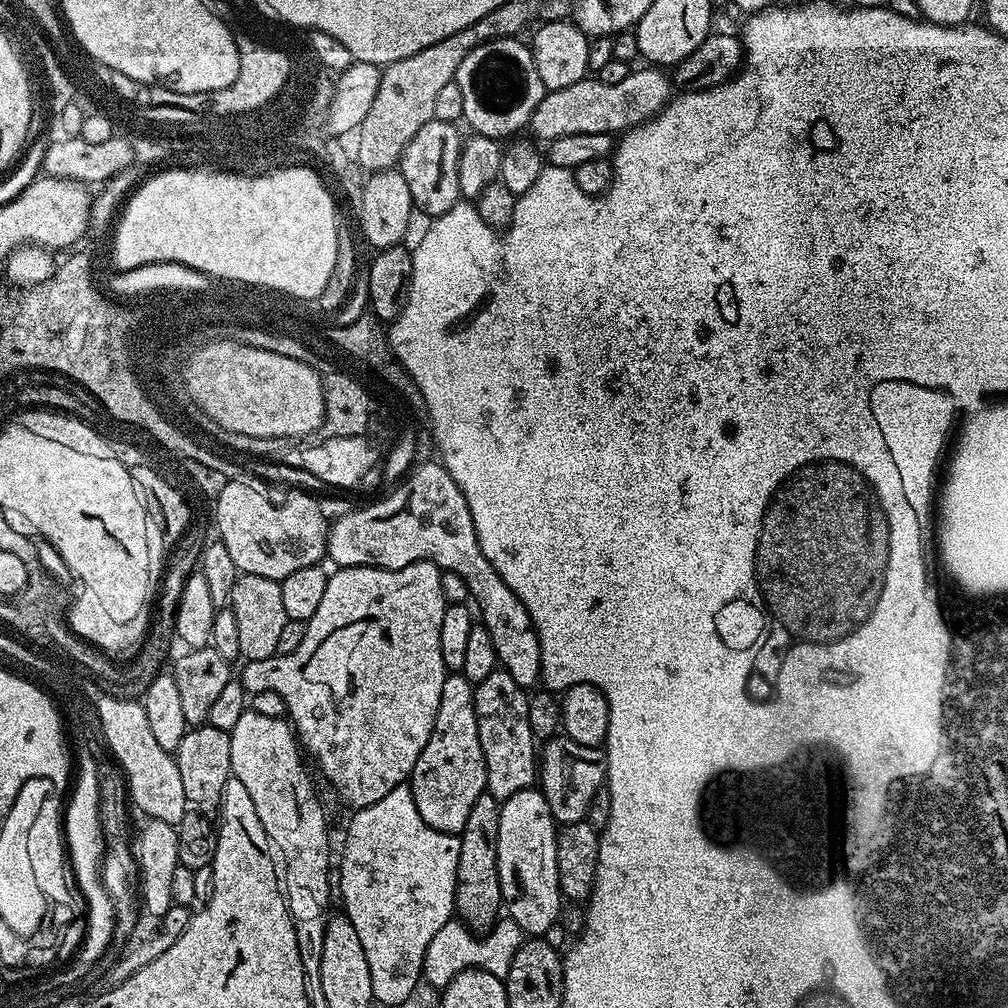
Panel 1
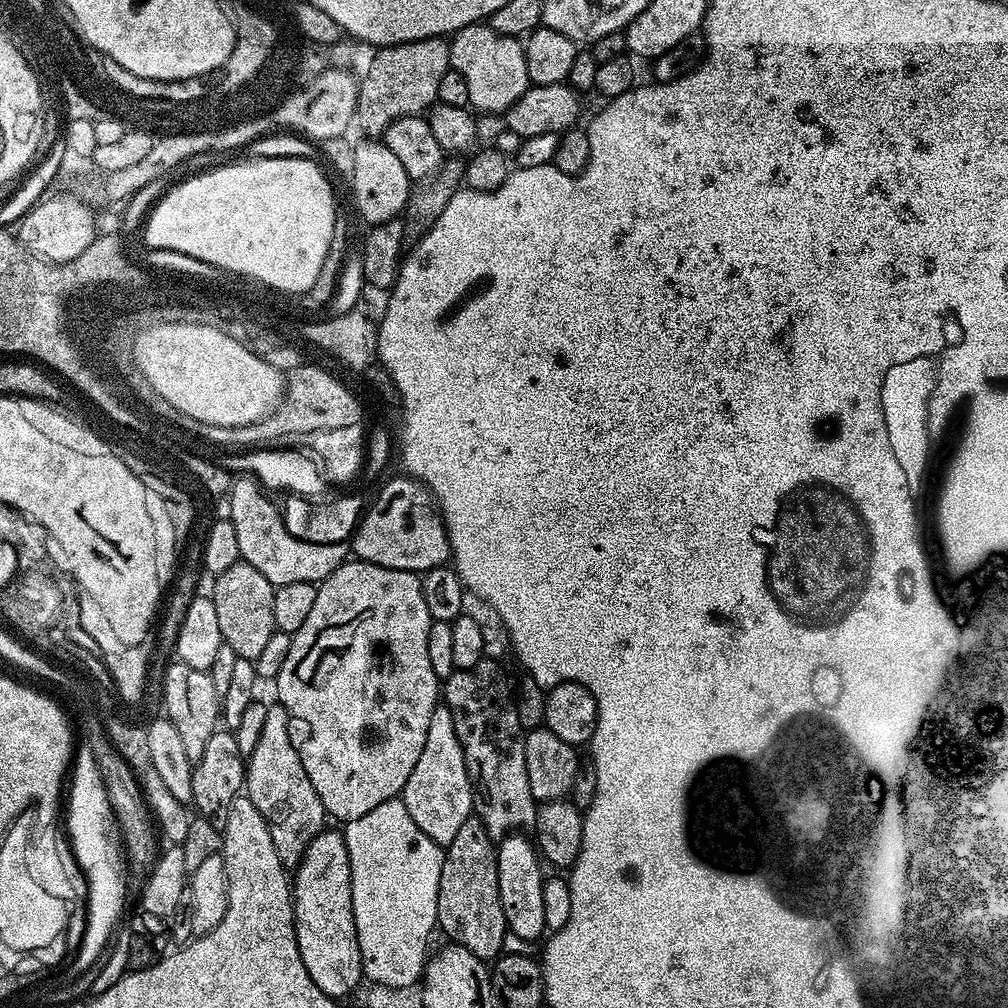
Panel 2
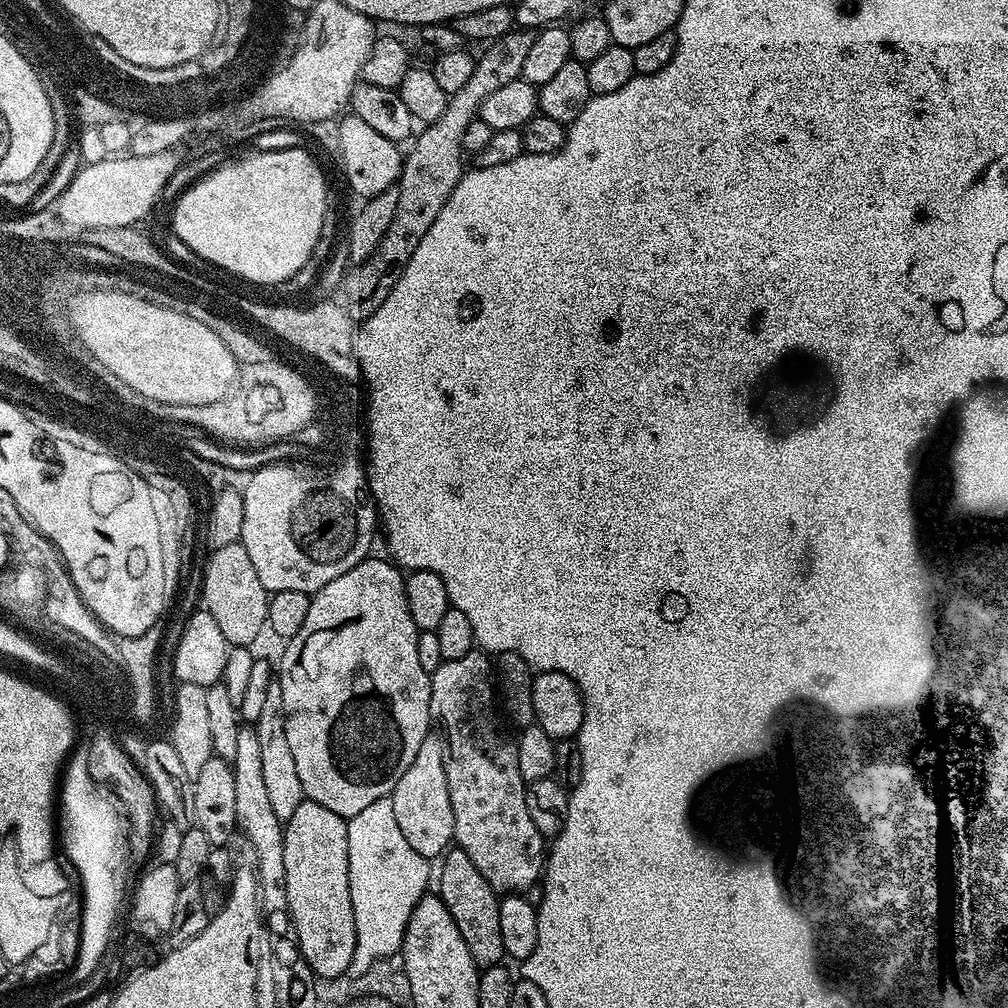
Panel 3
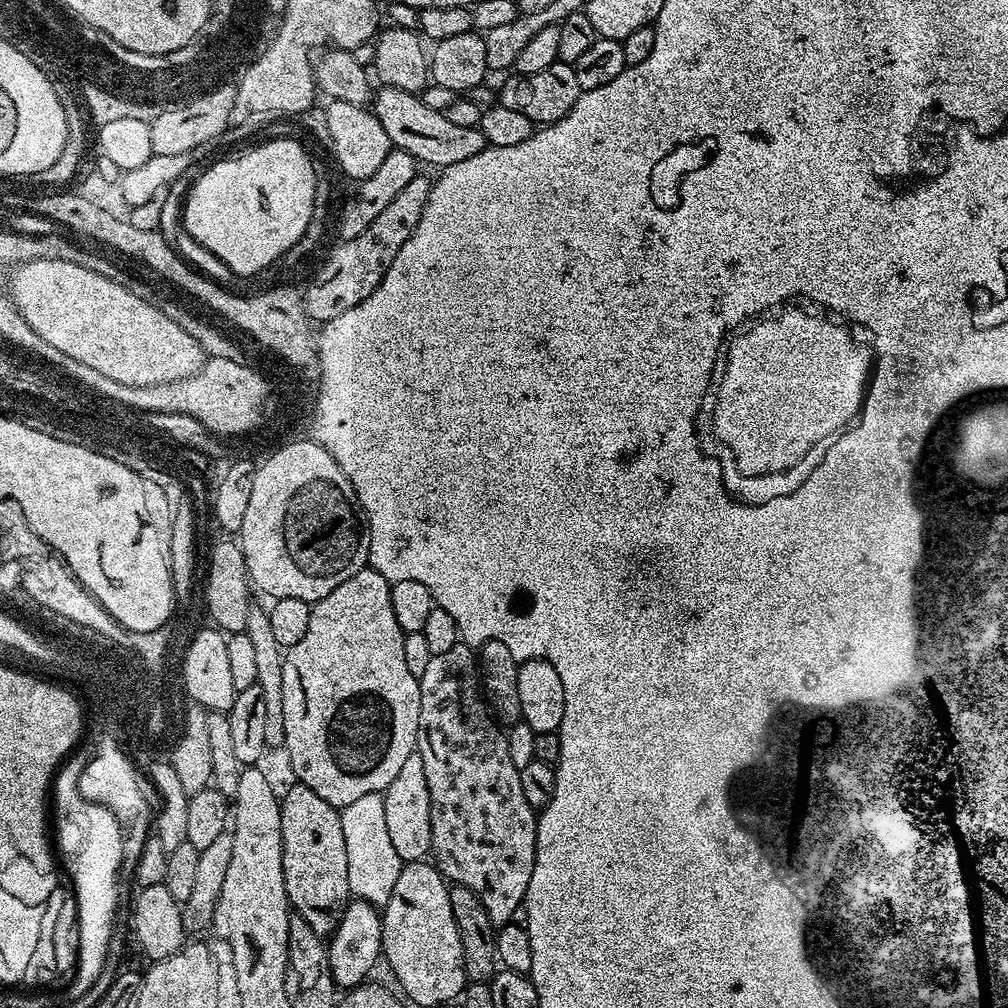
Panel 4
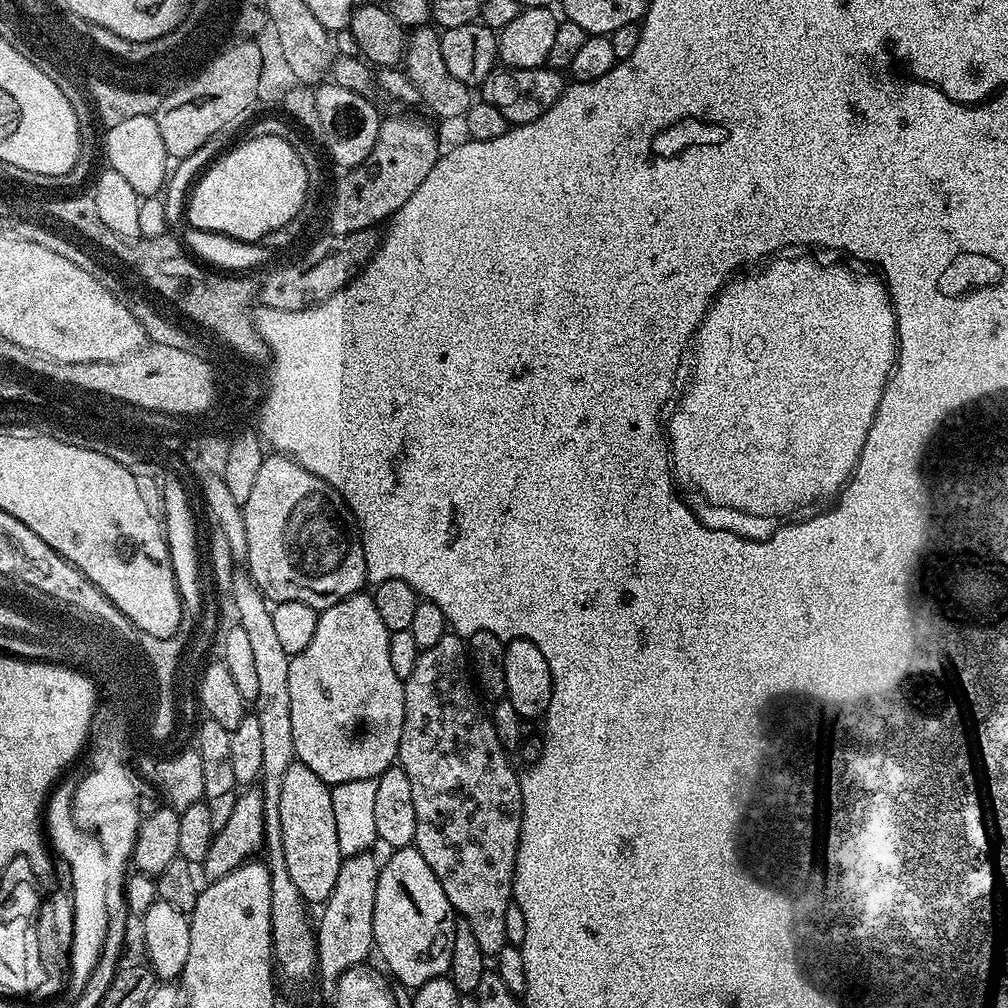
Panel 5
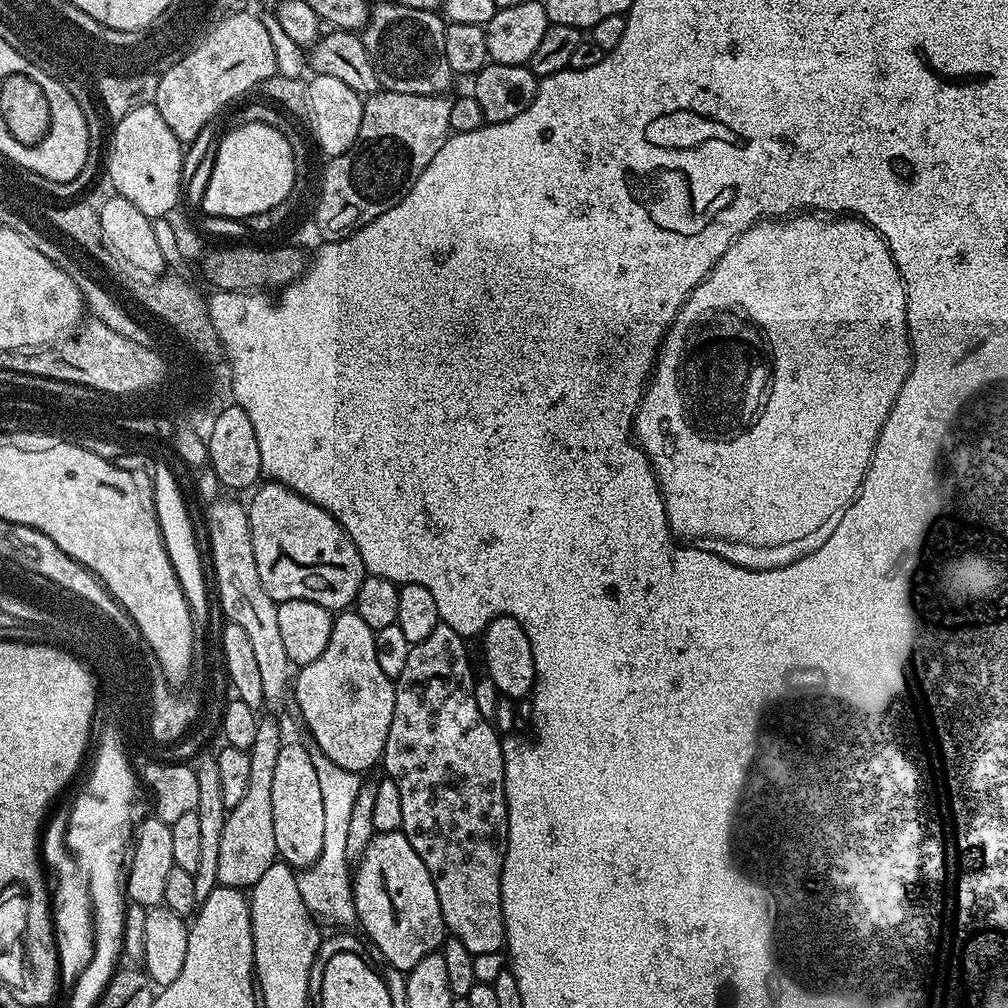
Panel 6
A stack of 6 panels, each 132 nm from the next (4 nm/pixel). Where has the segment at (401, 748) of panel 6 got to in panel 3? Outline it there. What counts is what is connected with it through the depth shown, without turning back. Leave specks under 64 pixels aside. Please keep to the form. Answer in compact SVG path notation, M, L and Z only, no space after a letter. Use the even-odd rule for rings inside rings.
M473 650L470 654L462 654L462 658L446 660L438 666L438 670L430 673L432 681L430 682L430 714L438 729L439 735L444 742L444 765L446 766L446 782L450 786L450 802L454 806L454 844L455 847L461 848L466 854L470 854L470 862L482 870L482 878L490 882L490 886L498 894L524 894L541 883L544 866L546 863L546 837L539 832L538 827L530 816L530 811L526 808L526 794L524 793L526 783L519 773L518 768L518 748L514 736L504 729L505 721L498 711L498 692L494 687L494 664L483 651Z

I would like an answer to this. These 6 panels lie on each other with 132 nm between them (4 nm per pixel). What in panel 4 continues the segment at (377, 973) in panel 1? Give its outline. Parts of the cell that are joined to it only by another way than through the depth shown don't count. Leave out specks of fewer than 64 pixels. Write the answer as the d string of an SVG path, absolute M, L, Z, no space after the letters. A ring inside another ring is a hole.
M381 793L365 794L362 798L350 802L350 806L339 809L342 822L342 838L346 838L346 862L348 863L348 890L353 897L367 900L375 906L387 904L394 890L394 882L398 882L398 874L402 862L390 842L390 833L386 830L386 806Z

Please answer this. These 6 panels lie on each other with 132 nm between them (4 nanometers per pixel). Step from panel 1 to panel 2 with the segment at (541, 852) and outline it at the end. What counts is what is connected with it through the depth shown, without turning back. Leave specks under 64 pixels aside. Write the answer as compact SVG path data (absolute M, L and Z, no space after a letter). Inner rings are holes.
M509 834L499 841L496 865L502 914L506 914L509 932L529 942L539 941L545 935L544 927L548 924L548 908L544 905L544 872L540 864L542 857L536 844L529 837L527 840L524 834Z

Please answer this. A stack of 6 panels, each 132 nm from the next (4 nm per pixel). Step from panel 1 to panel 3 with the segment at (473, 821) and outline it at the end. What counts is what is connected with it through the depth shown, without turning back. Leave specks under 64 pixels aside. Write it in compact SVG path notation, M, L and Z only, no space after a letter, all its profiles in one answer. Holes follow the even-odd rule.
M449 847L440 864L440 901L450 910L450 918L454 918L454 926L458 926L458 934L466 941L466 950L470 950L470 958L474 958L476 967L483 970L501 963L505 959L502 946L502 930L498 923L500 900L498 893L482 878L482 870L470 862L470 854L461 848Z

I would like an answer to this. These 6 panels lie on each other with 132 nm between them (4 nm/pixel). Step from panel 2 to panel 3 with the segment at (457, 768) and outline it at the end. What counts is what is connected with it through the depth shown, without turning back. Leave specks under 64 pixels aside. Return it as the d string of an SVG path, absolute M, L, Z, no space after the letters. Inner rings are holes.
M429 734L422 738L414 762L394 786L391 797L394 815L406 842L429 858L443 857L454 840L454 806L450 802L450 786L446 782L444 742L439 735Z

